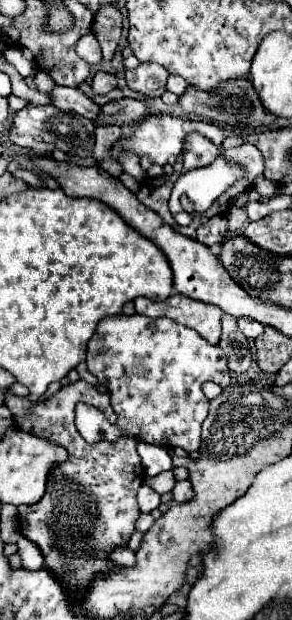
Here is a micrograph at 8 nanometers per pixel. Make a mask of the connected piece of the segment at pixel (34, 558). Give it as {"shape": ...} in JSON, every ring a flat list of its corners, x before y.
{"shape":[[20,537,18,539,18,551,22,555,22,565,24,567,30,567,30,569,40,569,44,565,44,555,42,555,42,549,26,539,26,537]]}

